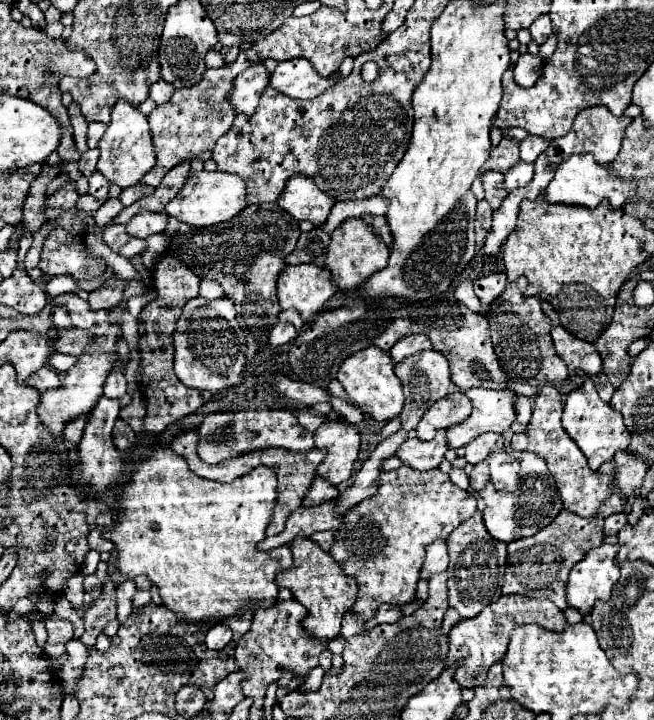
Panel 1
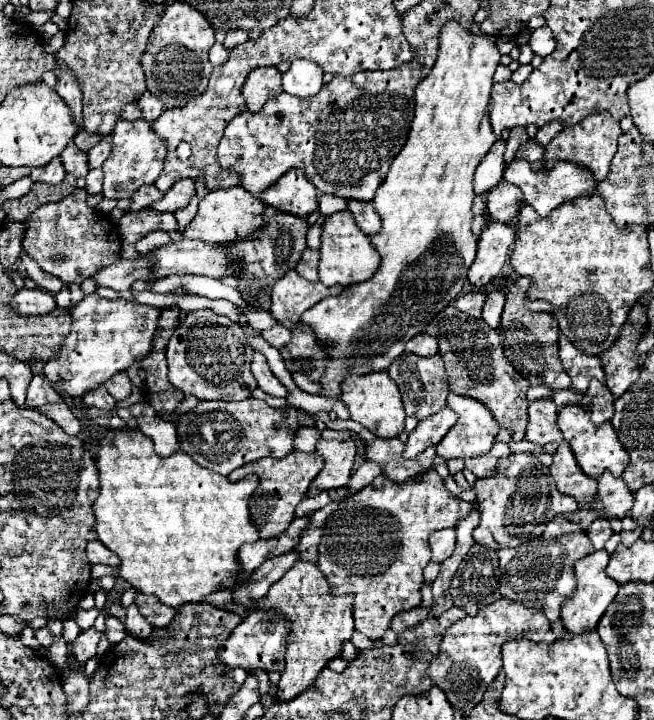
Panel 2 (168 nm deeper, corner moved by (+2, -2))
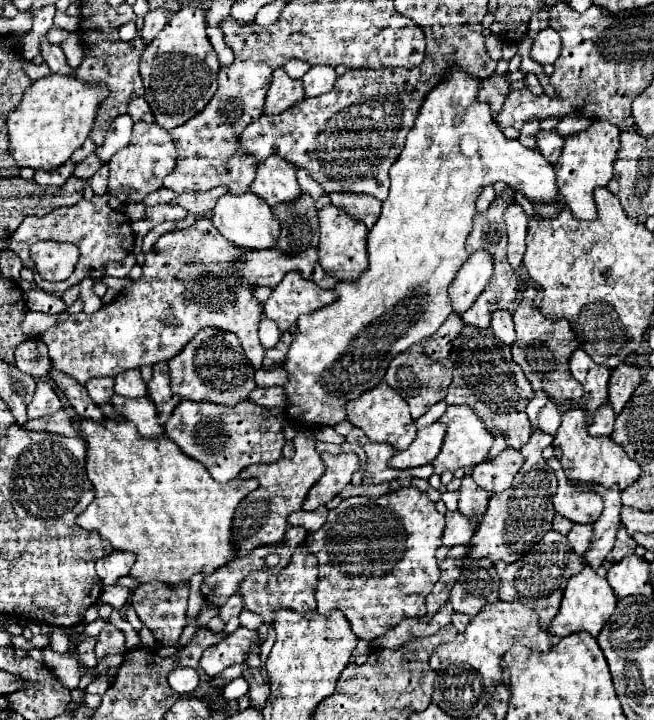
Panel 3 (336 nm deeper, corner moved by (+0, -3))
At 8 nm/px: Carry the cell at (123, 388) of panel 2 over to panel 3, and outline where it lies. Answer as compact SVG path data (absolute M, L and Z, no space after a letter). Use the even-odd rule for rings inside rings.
M132 368L128 372L122 372L114 378L116 386L114 386L114 392L116 394L122 394L126 398L142 398L146 396L146 384L140 376L140 368Z

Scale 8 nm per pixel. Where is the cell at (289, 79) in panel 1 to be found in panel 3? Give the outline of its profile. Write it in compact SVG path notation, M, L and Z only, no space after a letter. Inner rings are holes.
M312 66L302 78L306 96L322 96L322 94L330 92L336 78L338 76L332 66Z

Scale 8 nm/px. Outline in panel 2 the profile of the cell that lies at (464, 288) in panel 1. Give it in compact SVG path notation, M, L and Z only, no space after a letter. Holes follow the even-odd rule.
M468 291L468 293L462 293L460 297L456 297L454 307L460 309L462 313L470 315L470 317L480 319L482 305L484 305L484 295L486 295L484 291Z

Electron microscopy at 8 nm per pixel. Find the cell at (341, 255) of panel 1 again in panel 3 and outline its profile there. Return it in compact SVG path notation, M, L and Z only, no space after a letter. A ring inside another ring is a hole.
M334 204L324 206L320 210L320 246L318 246L318 262L320 266L338 280L354 280L358 278L366 266L366 226L360 220L354 220L346 210L336 208Z

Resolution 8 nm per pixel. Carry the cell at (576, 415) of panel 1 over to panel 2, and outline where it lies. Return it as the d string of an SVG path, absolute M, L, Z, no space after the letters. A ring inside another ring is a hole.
M564 405L558 413L558 427L564 435L564 439L568 441L570 449L576 455L576 461L580 465L582 471L586 471L586 475L598 479L604 471L610 471L612 475L622 475L624 467L628 465L628 453L622 447L622 443L616 437L616 431L612 427L610 421L602 423L602 425L594 425L590 419L590 411L584 409L584 405Z

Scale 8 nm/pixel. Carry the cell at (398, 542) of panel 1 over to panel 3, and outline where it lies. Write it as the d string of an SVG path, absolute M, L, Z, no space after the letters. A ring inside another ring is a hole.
M398 488L398 490L392 490L392 492L388 492L388 494L384 494L384 496L376 498L376 500L366 498L366 496L354 496L354 498L342 500L338 504L338 508L334 508L334 510L328 512L326 524L318 532L310 532L306 536L306 546L318 558L318 570L320 570L318 572L318 586L316 586L316 592L314 592L316 602L318 602L318 612L322 616L330 616L332 610L340 610L348 618L352 632L358 638L362 638L362 640L374 640L374 638L386 634L390 628L398 626L404 618L424 618L426 616L426 604L424 604L424 600L430 594L432 586L440 580L438 560L436 560L434 554L436 554L436 548L442 546L442 532L444 532L444 516L436 510L436 504L428 498L428 494L422 492L422 490L418 490L418 488Z

